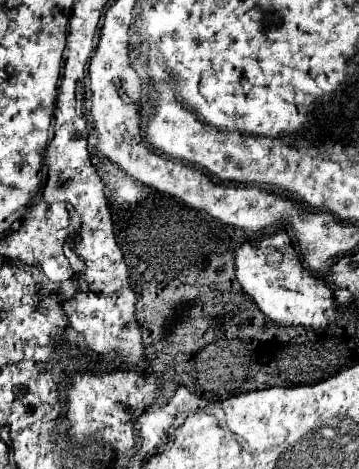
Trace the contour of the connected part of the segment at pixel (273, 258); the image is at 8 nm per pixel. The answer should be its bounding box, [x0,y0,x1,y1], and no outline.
[234,230,336,328]

